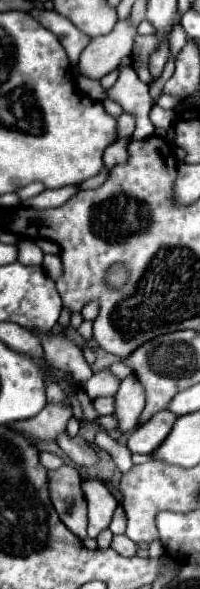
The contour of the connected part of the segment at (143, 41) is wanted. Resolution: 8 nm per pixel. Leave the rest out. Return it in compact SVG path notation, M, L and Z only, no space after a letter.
M136 35L132 55L138 59L138 63L134 63L134 69L140 71L140 79L144 83L154 81L154 79L150 79L150 71L146 67L148 59L150 59L150 53L154 51L154 47L158 47L158 37L156 35Z

